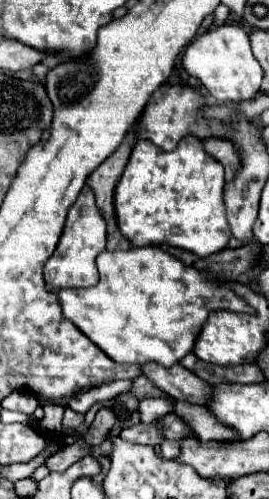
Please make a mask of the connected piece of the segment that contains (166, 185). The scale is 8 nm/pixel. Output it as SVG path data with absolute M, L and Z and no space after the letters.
M185 136L173 152L139 140L115 188L115 214L121 234L125 234L133 246L167 242L197 256L211 256L223 250L231 238L223 188L223 164L211 158L201 138Z

